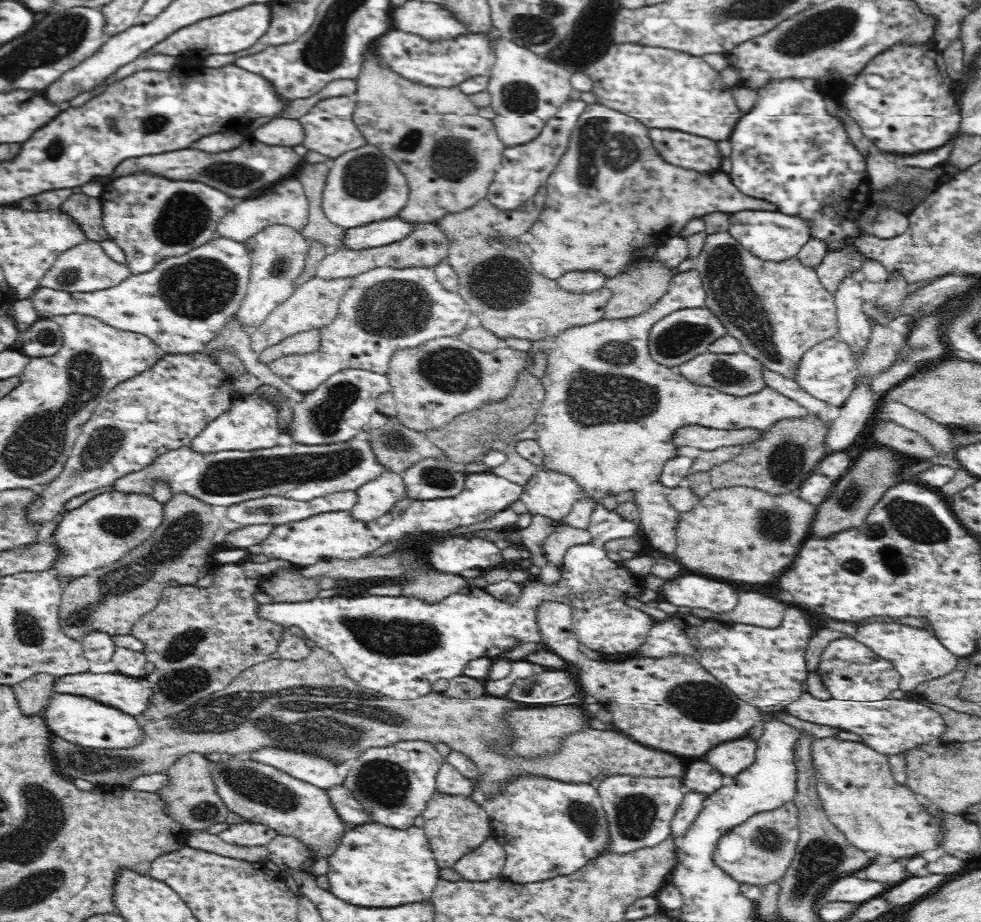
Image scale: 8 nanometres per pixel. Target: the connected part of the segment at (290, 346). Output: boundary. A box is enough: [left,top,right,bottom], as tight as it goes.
[259,330,322,364]

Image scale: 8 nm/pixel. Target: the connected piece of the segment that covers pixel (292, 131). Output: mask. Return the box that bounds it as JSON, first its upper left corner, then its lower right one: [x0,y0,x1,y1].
[251,118,305,146]

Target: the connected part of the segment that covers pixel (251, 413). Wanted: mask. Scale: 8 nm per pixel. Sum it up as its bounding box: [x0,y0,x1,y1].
[190,394,280,453]

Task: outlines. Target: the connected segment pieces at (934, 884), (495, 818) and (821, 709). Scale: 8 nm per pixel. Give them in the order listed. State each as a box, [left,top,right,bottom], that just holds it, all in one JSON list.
[[884,874,942,906],[483,776,609,883],[784,691,947,756]]

